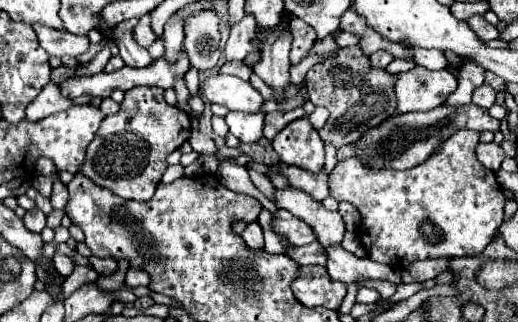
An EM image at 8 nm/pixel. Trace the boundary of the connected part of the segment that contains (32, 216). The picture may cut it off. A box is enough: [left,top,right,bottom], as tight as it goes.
[24,208,46,232]

